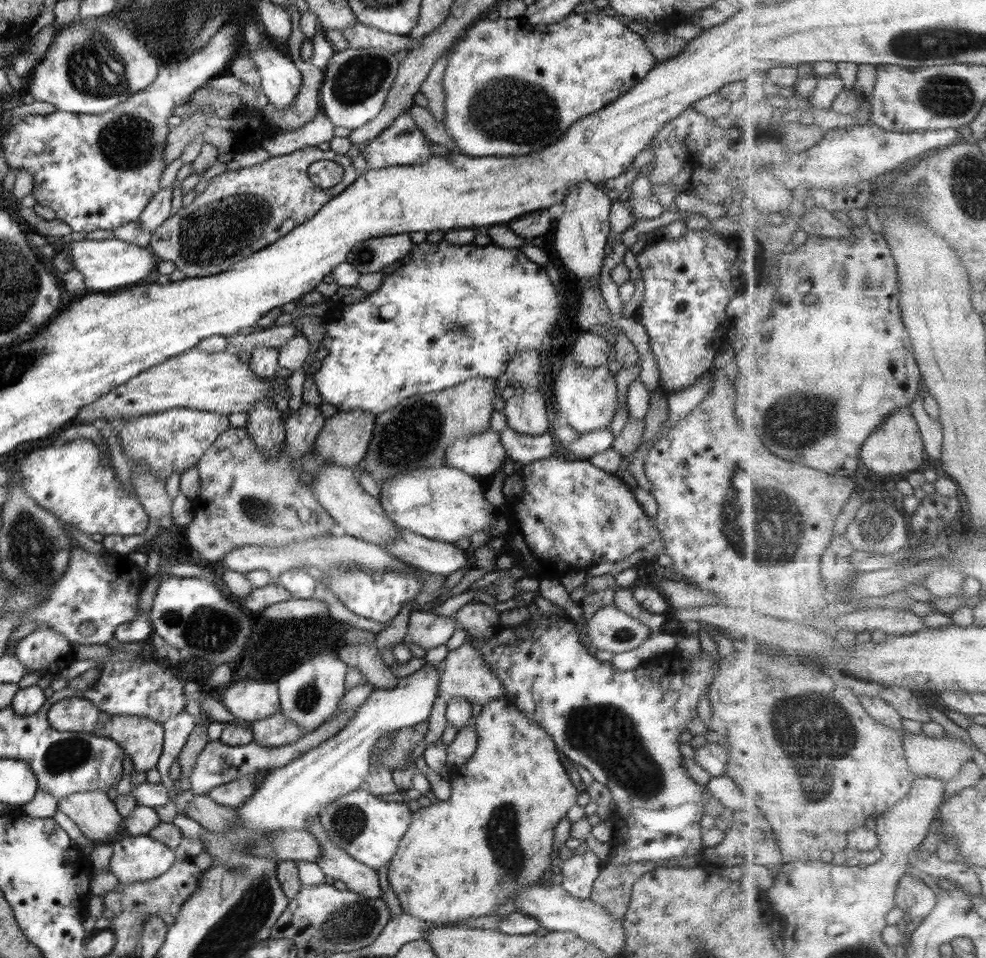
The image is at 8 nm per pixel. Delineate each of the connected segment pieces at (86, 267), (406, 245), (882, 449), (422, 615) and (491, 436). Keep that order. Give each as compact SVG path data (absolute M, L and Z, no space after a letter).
M116 238L111 240L80 240L72 241L69 245L70 262L72 268L84 276L85 288L102 292L102 290L116 290L130 284L138 284L157 267L156 256L150 248L135 246Z
M410 234L372 238L352 249L346 256L346 262L361 274L379 272L392 262L404 259L412 246Z
M898 408L892 416L886 416L884 424L865 442L861 459L868 469L878 474L906 474L922 468L929 455L926 453L925 438L913 408Z
M430 607L412 610L405 640L413 642L428 652L447 644L456 630L456 623L454 617L435 614Z
M492 428L470 437L454 439L443 453L448 467L458 468L476 478L494 475L501 469L506 457L500 433Z

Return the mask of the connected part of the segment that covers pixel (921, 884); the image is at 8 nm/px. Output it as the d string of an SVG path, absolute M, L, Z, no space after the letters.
M906 875L898 889L898 906L904 908L912 917L924 919L936 909L940 901L939 895L924 880L915 875Z

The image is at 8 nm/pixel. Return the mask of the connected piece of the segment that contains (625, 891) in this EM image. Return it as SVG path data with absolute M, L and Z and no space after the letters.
M632 862L632 864L609 864L604 863L603 868L598 874L598 878L594 880L594 886L592 886L592 894L590 895L590 900L596 902L596 904L602 904L605 910L608 910L614 918L622 920L628 910L628 905L631 901L631 892L634 883L640 876L644 876L650 870L656 868L656 862Z

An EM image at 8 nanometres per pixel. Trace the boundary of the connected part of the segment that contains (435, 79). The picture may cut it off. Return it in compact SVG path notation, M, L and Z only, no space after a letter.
M450 51L433 64L419 90L428 99L430 112L438 122L443 122L443 118L445 117L443 106L445 93L444 88L442 88L442 78L444 77L444 71L446 70L445 67L449 57Z

